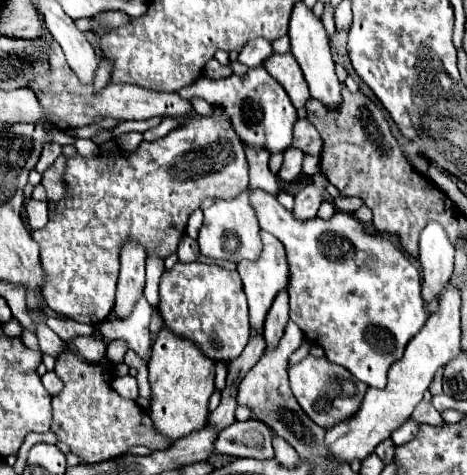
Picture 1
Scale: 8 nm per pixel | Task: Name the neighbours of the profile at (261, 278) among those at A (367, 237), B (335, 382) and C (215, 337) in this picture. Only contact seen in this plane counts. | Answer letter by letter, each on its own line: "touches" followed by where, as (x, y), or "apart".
A: touches (284, 252)
B: apart
C: touches (246, 301)

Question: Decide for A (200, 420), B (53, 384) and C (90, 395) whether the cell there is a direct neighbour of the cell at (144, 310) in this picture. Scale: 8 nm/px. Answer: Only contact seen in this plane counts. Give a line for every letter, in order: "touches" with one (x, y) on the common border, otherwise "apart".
A: touches (150, 353)
B: apart
C: apart

